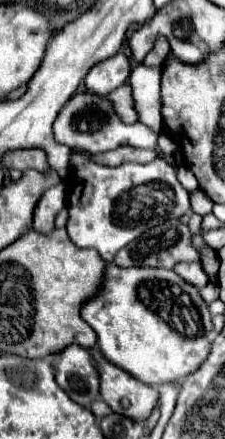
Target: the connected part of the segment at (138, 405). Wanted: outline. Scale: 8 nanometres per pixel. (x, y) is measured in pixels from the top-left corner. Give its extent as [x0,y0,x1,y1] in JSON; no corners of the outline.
[89,349,159,423]

